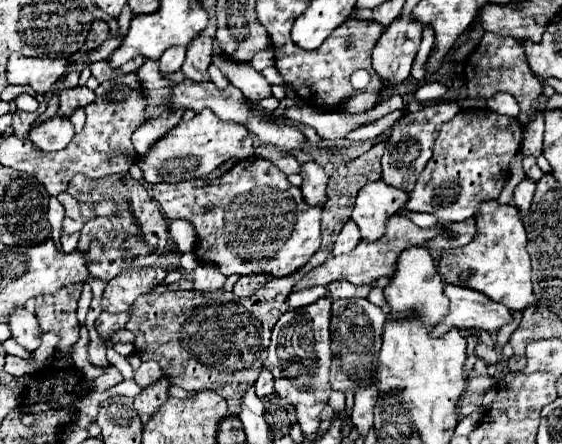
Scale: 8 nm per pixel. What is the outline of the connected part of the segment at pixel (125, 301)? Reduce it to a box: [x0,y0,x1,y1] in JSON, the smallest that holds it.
[102,257,164,313]

